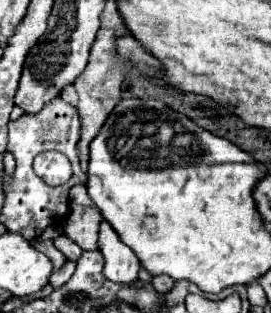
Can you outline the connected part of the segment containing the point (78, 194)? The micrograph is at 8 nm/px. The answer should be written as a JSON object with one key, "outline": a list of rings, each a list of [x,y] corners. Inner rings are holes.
{"outline":[[[82,184],[74,186],[74,190],[70,190],[70,200],[74,204],[80,204],[80,206],[94,206],[94,202],[90,202],[90,196],[86,192],[86,186],[82,186]]]}

